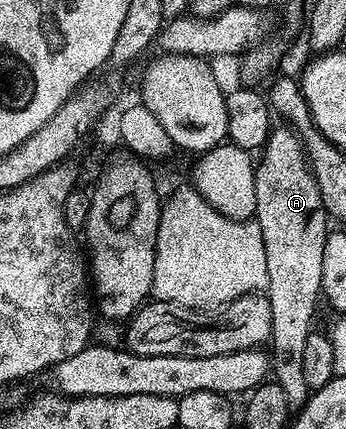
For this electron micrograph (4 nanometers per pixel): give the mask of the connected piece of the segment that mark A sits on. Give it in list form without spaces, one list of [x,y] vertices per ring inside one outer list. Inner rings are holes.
[[[272,127],[261,155],[263,161],[254,165],[256,200],[253,219],[261,226],[261,238],[265,242],[265,295],[271,315],[270,371],[274,383],[285,390],[291,409],[298,410],[309,395],[301,353],[313,331],[314,324],[311,323],[315,320],[315,307],[319,302],[321,304],[321,264],[329,233],[329,217],[315,175],[311,173],[307,151],[294,128]]]

